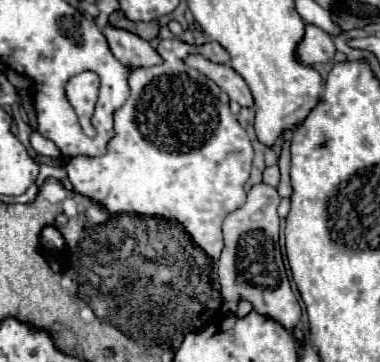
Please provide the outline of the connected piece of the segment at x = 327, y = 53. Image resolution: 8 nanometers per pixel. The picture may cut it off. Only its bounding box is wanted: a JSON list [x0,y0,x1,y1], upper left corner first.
[296,25,336,65]

